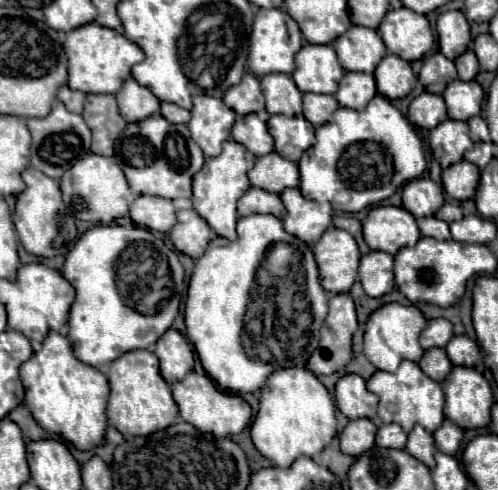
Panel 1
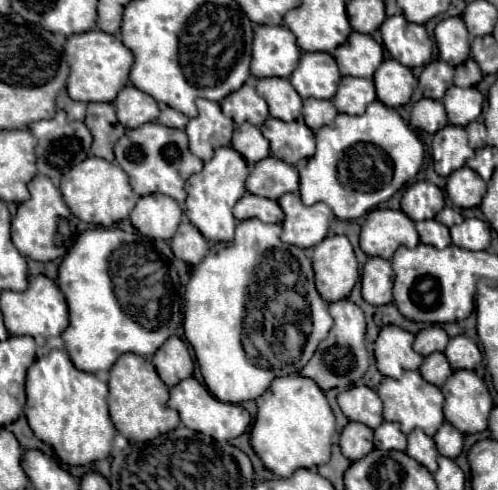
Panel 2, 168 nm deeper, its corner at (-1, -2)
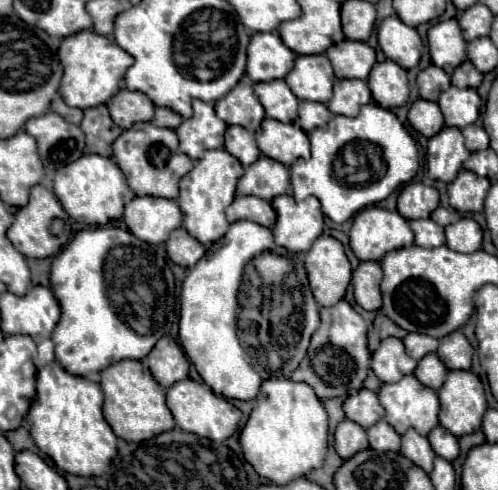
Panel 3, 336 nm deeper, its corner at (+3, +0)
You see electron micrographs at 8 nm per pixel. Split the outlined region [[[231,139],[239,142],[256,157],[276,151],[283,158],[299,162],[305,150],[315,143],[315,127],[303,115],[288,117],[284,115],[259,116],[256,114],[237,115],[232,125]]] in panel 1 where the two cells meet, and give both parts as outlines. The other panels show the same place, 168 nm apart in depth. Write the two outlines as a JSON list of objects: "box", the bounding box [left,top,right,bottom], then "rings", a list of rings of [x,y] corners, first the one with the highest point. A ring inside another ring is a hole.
[{"box":[231,114,274,157],"rings":[[[256,114],[237,115],[232,125],[231,139],[239,142],[256,157],[274,151],[274,138],[268,133],[266,118]]]},{"box":[266,115,315,163],"rings":[[[269,115],[266,125],[274,138],[274,151],[292,162],[298,163],[303,152],[315,143],[315,127],[303,115]]]}]

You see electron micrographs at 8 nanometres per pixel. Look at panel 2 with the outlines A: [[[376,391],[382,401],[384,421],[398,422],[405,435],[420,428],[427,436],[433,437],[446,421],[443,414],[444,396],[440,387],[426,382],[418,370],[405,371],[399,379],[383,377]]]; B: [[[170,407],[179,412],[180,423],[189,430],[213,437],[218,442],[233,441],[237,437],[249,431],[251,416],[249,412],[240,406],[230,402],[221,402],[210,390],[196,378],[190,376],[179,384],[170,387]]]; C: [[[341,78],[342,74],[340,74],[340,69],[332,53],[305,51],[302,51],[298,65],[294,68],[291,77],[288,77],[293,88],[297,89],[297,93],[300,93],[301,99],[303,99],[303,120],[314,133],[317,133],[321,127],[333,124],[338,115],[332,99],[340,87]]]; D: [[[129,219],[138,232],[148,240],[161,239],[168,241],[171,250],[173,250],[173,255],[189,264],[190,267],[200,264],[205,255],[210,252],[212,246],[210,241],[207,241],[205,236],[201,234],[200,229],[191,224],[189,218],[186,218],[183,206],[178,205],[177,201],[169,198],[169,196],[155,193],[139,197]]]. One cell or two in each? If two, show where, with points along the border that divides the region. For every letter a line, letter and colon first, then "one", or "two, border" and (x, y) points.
A: one
B: one
C: two, border (303, 99), (309, 96), (331, 99)
D: two, border (183, 214), (176, 227), (176, 232), (169, 241)

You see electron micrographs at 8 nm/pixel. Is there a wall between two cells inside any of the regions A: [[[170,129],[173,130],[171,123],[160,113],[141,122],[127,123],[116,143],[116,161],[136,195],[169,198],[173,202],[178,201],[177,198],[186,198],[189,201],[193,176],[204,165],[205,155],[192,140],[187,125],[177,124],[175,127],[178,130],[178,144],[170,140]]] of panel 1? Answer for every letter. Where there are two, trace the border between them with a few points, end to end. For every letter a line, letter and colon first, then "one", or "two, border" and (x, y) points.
A: one

